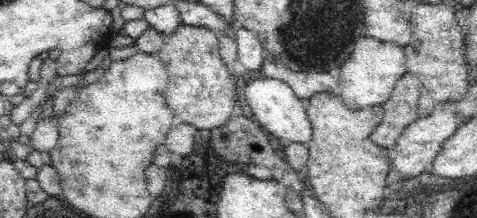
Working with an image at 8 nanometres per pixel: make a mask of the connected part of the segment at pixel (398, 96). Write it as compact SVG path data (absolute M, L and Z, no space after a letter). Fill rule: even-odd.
M412 73L402 75L390 97L382 104L384 117L370 133L371 141L393 149L404 127L419 117L417 105L421 91L421 82Z

